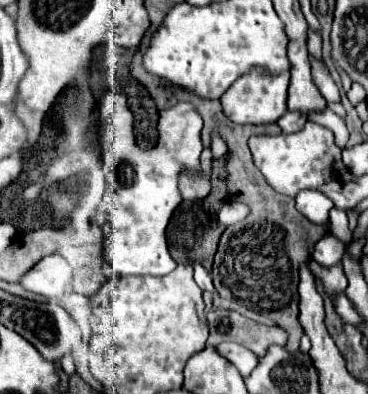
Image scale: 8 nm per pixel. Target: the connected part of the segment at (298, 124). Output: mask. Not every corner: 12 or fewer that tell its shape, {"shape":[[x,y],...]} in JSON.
{"shape":[[287,111],[277,125],[283,133],[299,131],[307,115]]}

